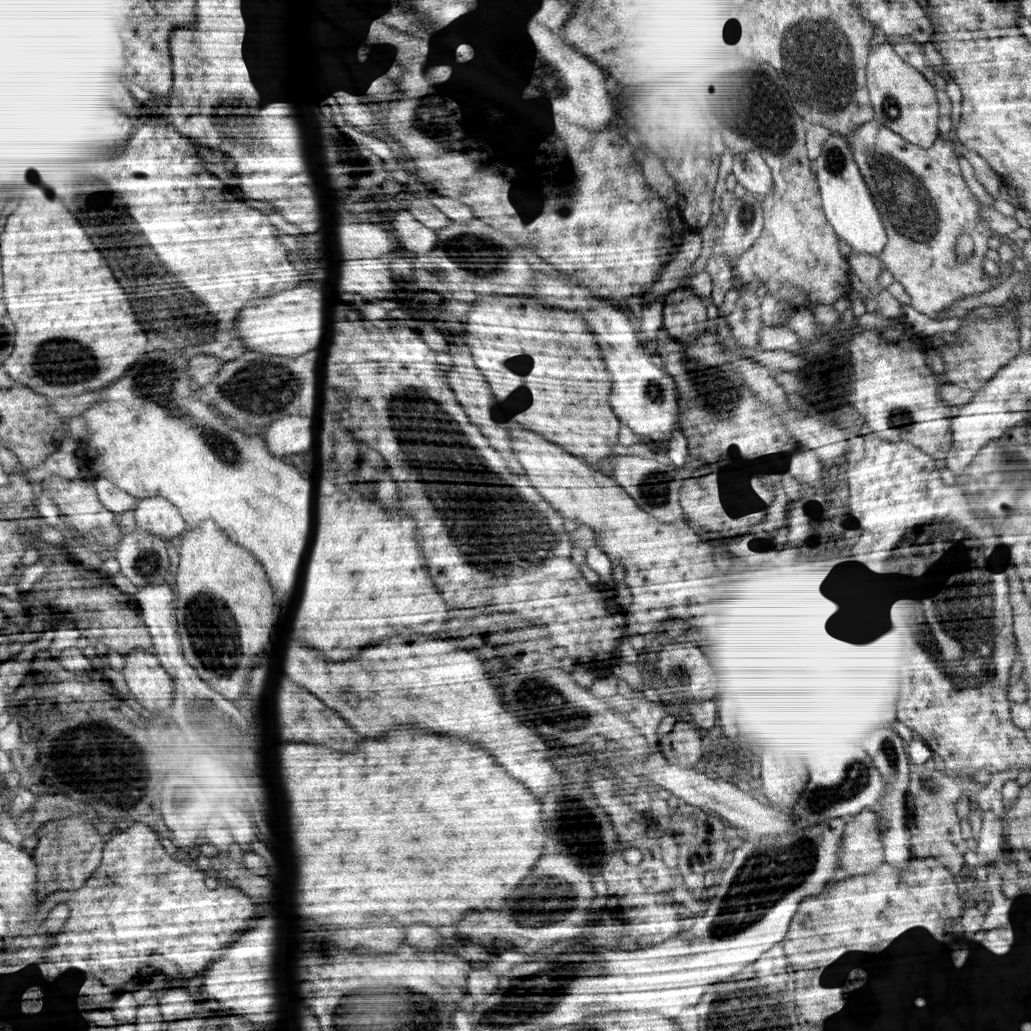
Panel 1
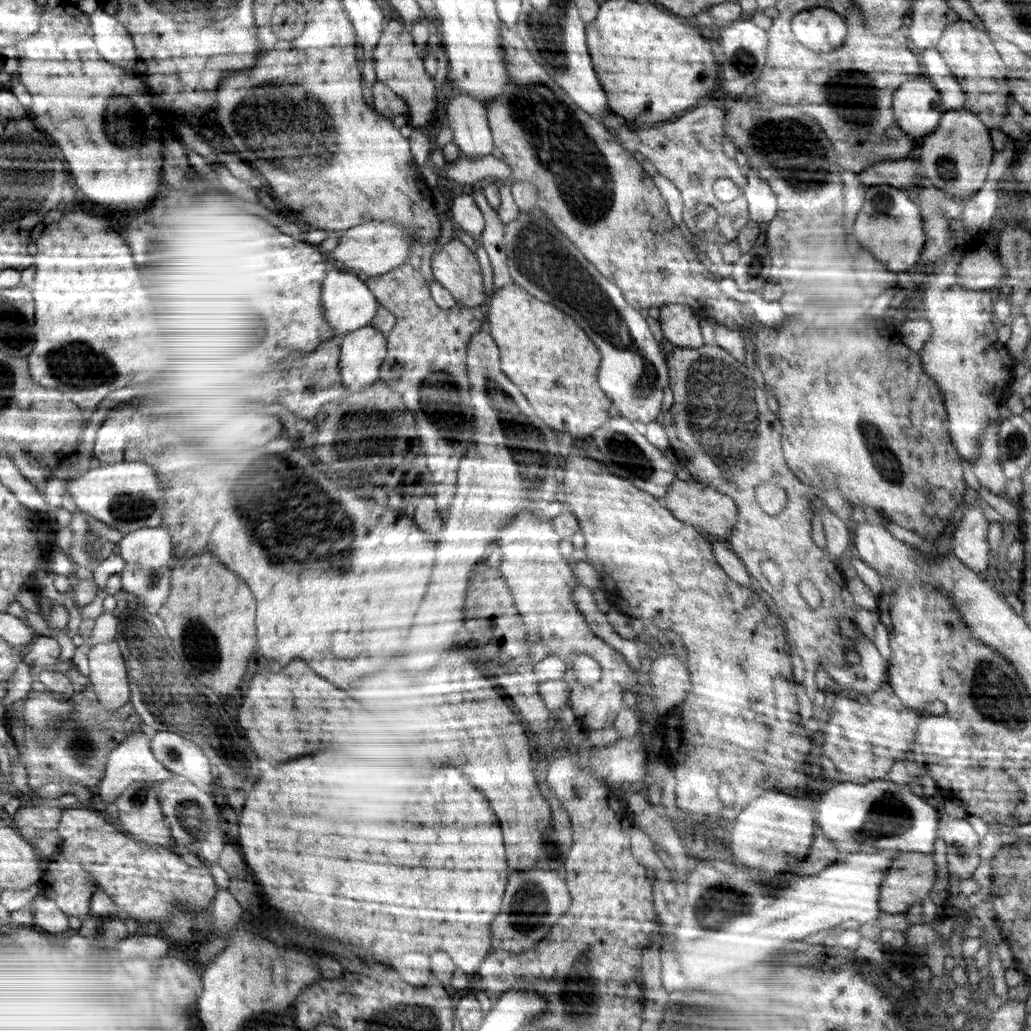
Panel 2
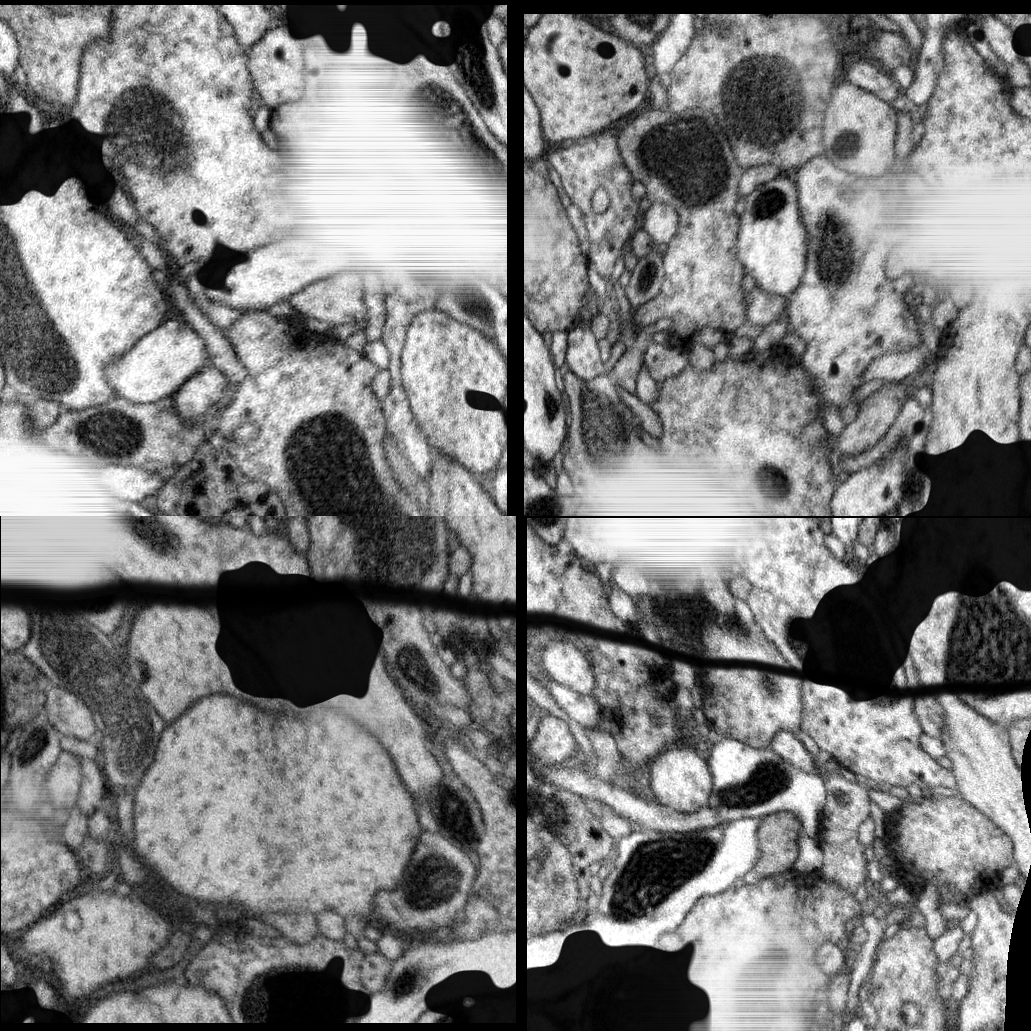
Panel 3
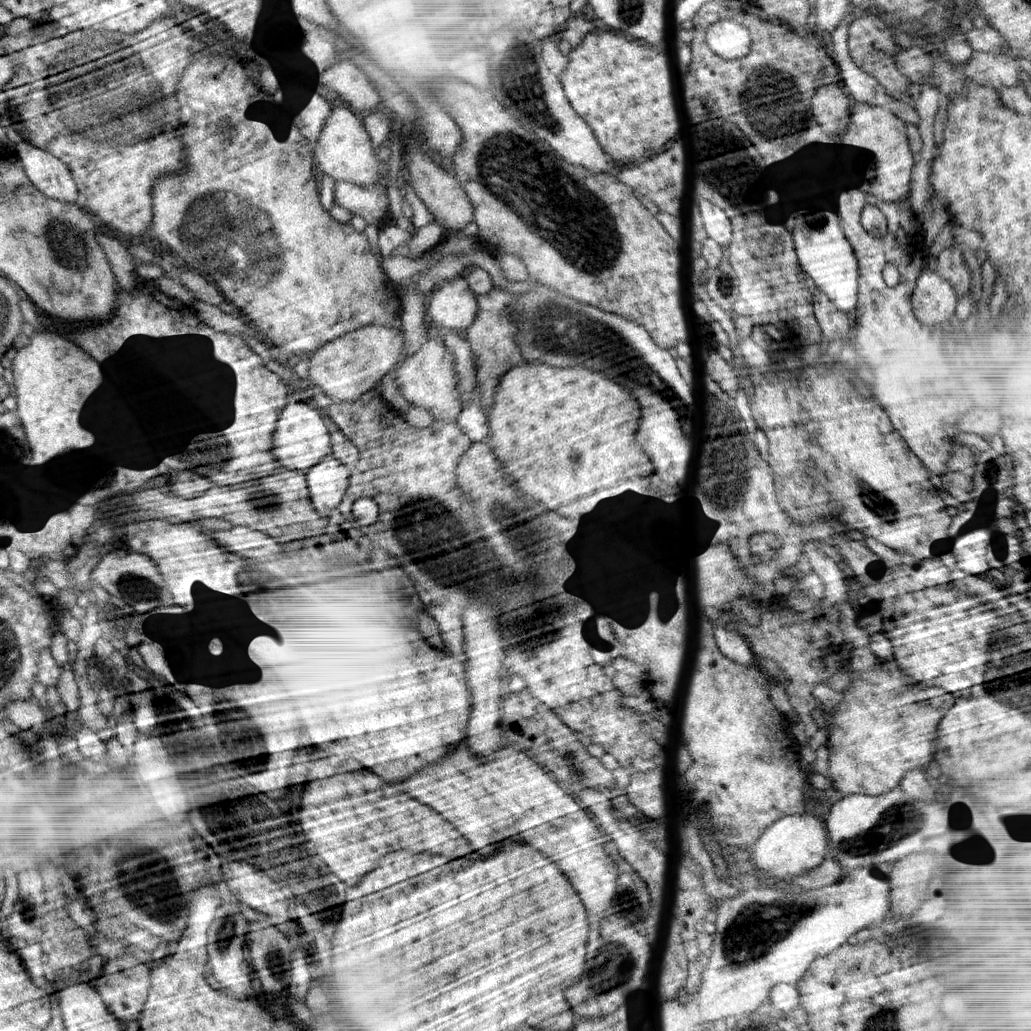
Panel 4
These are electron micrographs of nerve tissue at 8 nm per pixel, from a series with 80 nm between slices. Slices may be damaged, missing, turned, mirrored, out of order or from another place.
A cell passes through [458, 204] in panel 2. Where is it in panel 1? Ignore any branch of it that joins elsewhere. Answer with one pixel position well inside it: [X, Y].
[416, 238]

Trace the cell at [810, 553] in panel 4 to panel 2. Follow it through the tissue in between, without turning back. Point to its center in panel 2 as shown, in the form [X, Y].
[838, 534]

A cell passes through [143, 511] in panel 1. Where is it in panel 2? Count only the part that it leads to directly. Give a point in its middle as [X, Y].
[150, 546]

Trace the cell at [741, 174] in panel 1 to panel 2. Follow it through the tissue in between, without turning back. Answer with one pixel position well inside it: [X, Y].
[762, 203]

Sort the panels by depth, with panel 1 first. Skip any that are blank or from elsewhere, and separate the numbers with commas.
1, 3, 4, 2

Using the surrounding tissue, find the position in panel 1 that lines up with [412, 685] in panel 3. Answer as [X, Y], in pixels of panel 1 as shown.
[542, 714]

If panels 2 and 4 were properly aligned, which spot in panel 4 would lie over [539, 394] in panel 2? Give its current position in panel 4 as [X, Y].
[551, 489]

